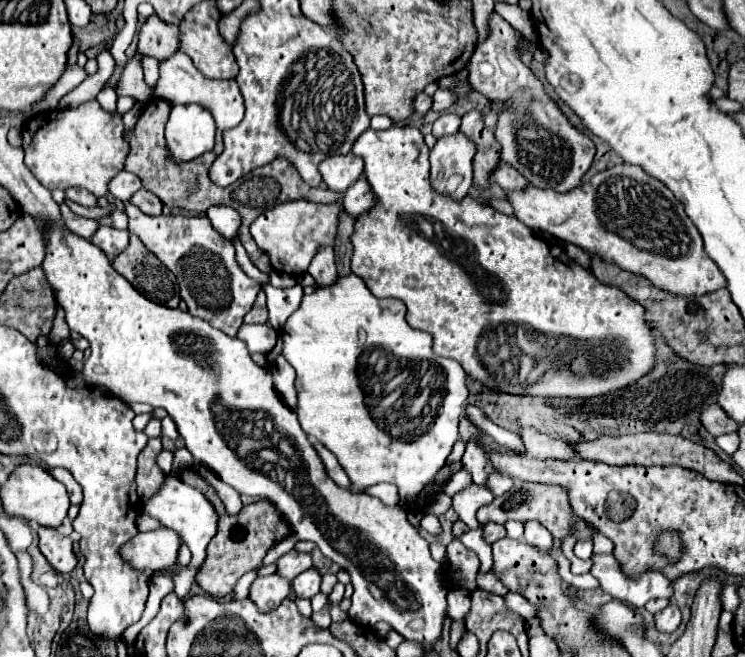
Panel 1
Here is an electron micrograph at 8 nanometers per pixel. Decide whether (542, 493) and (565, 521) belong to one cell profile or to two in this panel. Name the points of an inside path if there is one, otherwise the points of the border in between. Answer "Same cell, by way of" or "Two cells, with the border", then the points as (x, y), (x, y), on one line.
Same cell, by way of (553, 501)

